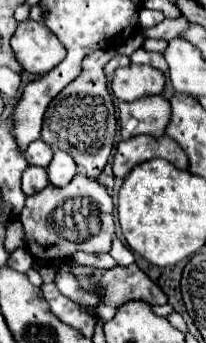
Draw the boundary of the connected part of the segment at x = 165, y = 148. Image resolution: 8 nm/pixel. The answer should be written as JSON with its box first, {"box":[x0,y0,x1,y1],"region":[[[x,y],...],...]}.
{"box":[112,136,188,178],"region":[[[134,136],[130,140],[122,140],[116,148],[114,154],[114,162],[112,162],[112,170],[116,178],[124,178],[128,176],[128,172],[152,158],[164,158],[170,164],[174,164],[176,168],[184,170],[188,168],[188,158],[186,152],[168,136]]]}

